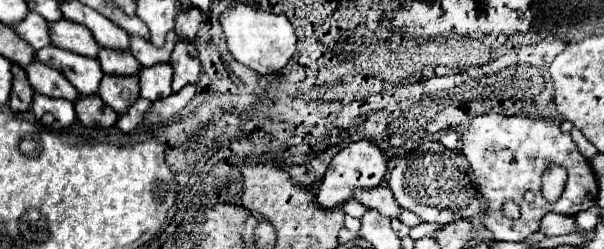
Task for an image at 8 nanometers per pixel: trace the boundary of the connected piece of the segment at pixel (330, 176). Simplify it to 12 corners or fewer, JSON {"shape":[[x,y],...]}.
{"shape":[[369,143],[341,149],[315,195],[337,209],[381,183],[387,157]]}

